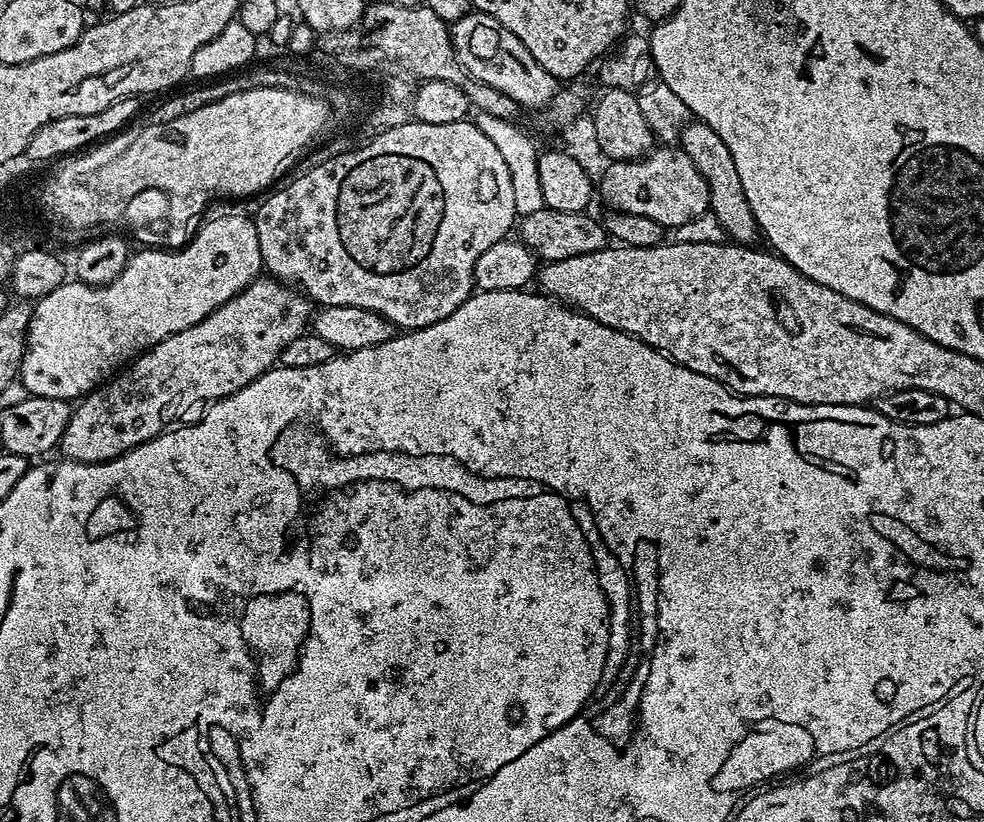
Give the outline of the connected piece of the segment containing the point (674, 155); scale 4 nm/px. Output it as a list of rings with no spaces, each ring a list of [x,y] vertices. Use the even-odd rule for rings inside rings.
[[[656,146],[647,156],[640,157],[639,160],[613,160],[607,165],[609,168],[605,170],[604,177],[598,180],[598,196],[609,204],[609,209],[618,212],[629,212],[630,214],[638,214],[642,218],[654,218],[654,222],[658,222],[665,230],[675,230],[682,226],[683,223],[690,222],[692,218],[698,218],[702,213],[709,211],[708,206],[708,187],[706,186],[706,178],[702,178],[702,174],[698,172],[698,166],[694,166],[694,162],[690,160],[690,154],[686,154],[683,148],[679,146]]]

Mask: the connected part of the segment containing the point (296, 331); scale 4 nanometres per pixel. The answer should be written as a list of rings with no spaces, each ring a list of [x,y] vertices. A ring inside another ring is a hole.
[[[257,278],[247,284],[234,299],[202,318],[202,322],[186,330],[178,330],[178,334],[170,334],[170,338],[151,345],[123,371],[83,397],[72,409],[69,425],[58,445],[59,451],[64,451],[67,459],[83,464],[105,464],[137,448],[142,442],[150,442],[160,433],[169,431],[179,421],[176,419],[186,415],[195,404],[203,405],[226,398],[242,390],[242,386],[250,386],[250,382],[254,382],[254,378],[263,372],[269,372],[279,361],[282,350],[286,350],[286,346],[290,346],[290,342],[299,336],[305,335],[314,315],[314,304],[293,285],[275,278],[264,279]]]

